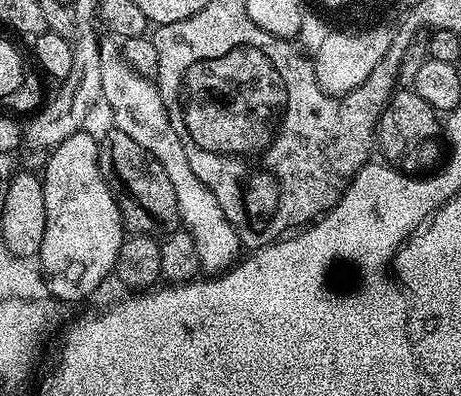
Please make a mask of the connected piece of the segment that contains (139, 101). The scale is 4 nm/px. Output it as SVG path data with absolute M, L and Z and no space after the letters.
M102 39L100 47L102 97L113 111L112 127L130 138L135 138L137 145L163 166L171 187L175 190L184 231L189 232L191 238L195 238L195 250L199 250L202 269L206 273L216 274L233 267L239 256L237 251L242 251L243 248L241 240L231 222L227 222L227 214L219 210L219 201L215 199L215 194L211 194L211 190L207 190L207 186L199 182L199 174L191 170L191 162L187 162L187 150L183 150L183 142L179 142L179 134L175 134L175 126L171 126L167 106L163 106L163 98L156 83L132 68L122 55L122 45L116 39Z

